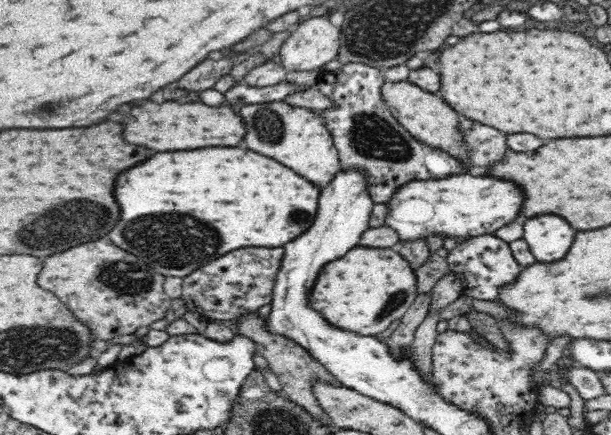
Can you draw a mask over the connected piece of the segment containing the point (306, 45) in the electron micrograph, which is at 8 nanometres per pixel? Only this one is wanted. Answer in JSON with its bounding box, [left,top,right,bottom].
[280,16,341,70]

